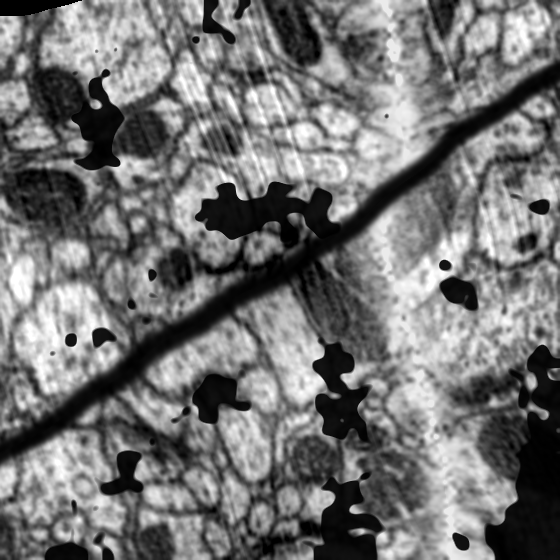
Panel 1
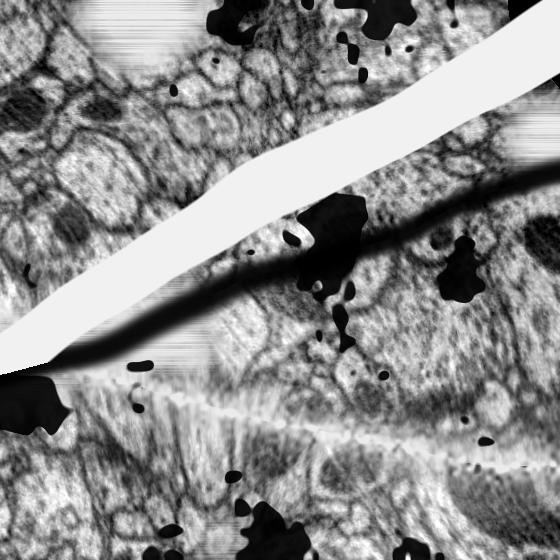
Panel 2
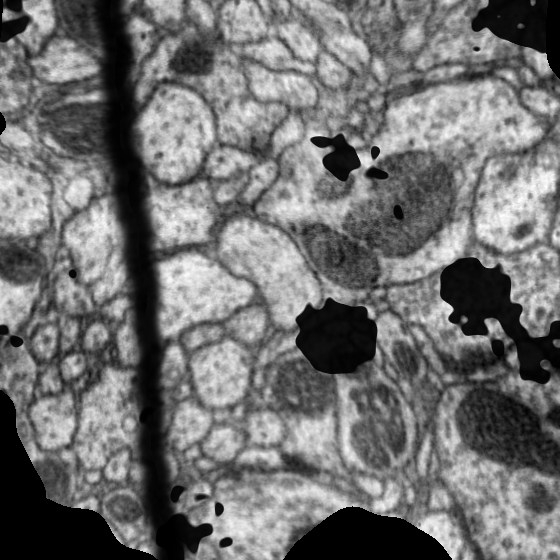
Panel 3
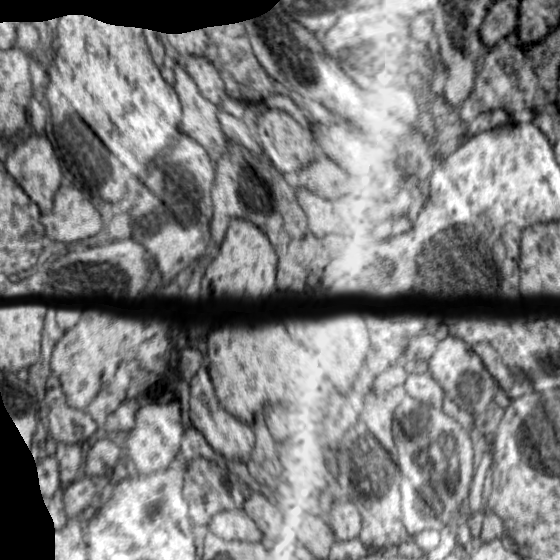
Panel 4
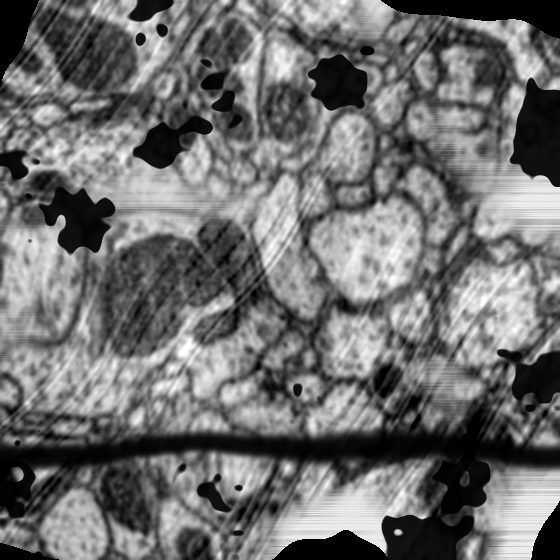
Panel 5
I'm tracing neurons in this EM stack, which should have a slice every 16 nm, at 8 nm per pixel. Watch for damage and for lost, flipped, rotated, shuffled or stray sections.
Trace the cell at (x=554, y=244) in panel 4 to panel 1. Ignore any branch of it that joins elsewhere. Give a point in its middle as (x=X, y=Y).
(x=522, y=204)

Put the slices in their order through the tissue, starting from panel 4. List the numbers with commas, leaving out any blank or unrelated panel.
4, 3, 1, 2, 5

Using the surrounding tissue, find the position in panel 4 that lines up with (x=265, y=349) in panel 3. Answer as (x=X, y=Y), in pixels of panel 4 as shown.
(x=329, y=423)

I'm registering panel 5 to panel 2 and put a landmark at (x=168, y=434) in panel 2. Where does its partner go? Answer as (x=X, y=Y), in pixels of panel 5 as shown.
(x=381, y=172)

